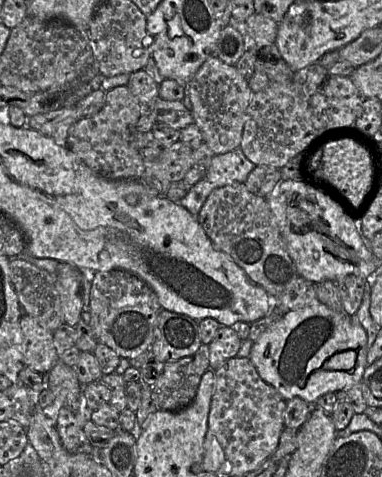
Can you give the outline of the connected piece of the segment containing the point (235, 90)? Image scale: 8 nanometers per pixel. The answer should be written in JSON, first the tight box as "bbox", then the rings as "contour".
{"bbox":[185,57,252,155],"contour":[[[218,57],[206,58],[193,77],[185,83],[185,94],[192,103],[194,123],[198,126],[204,143],[215,155],[240,147],[252,93],[248,80],[236,67]]]}

